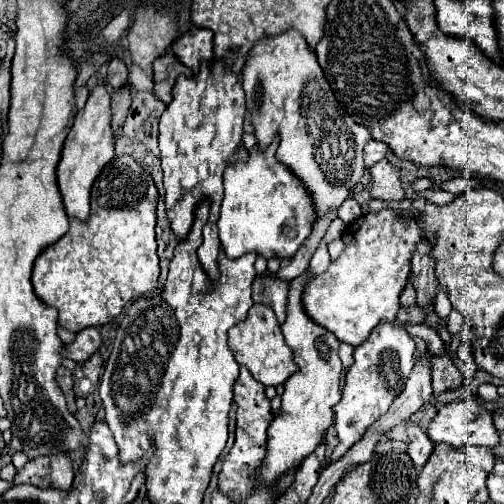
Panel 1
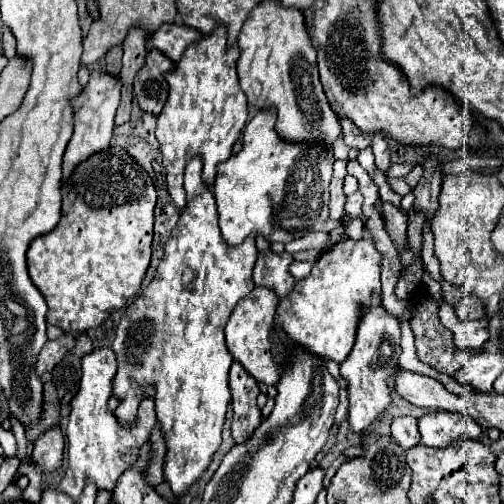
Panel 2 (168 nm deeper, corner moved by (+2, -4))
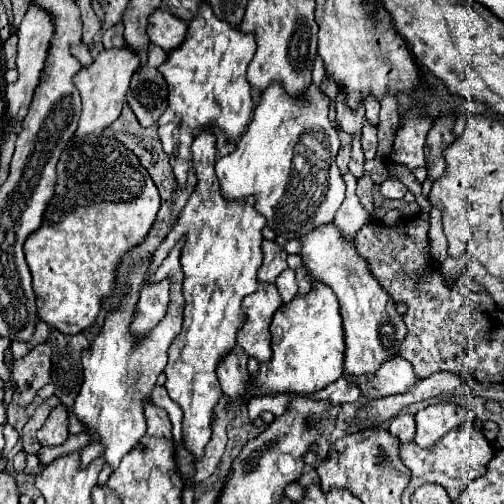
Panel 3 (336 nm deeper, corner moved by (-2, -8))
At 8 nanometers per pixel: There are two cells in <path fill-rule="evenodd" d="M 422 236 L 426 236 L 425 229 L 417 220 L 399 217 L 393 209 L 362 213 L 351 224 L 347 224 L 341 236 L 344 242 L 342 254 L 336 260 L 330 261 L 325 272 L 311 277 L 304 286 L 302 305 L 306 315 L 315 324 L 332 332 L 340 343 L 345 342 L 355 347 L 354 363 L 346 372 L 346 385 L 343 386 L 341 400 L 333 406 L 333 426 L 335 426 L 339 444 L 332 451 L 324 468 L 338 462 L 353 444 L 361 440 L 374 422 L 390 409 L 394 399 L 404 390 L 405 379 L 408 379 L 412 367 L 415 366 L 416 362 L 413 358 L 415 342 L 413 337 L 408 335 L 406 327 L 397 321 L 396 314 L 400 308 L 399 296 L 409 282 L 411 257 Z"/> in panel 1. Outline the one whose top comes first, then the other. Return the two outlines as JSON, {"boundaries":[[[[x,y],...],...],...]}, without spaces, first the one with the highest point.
{"boundaries":[[[[383,209],[378,212],[361,214],[351,224],[347,224],[341,240],[344,242],[342,254],[331,260],[328,268],[322,274],[311,277],[304,286],[302,305],[306,315],[332,332],[341,343],[358,347],[368,339],[372,329],[381,321],[397,321],[396,314],[400,308],[400,294],[411,273],[411,257],[415,247],[425,235],[425,229],[417,220],[409,217],[399,217],[393,209]]],[[[381,321],[372,329],[368,339],[355,347],[354,363],[346,372],[346,385],[343,386],[341,400],[333,406],[333,426],[339,444],[327,459],[324,468],[338,462],[353,444],[361,440],[374,422],[390,409],[394,399],[404,390],[405,379],[408,379],[415,366],[414,351],[413,337],[408,335],[406,327],[400,321]]]]}

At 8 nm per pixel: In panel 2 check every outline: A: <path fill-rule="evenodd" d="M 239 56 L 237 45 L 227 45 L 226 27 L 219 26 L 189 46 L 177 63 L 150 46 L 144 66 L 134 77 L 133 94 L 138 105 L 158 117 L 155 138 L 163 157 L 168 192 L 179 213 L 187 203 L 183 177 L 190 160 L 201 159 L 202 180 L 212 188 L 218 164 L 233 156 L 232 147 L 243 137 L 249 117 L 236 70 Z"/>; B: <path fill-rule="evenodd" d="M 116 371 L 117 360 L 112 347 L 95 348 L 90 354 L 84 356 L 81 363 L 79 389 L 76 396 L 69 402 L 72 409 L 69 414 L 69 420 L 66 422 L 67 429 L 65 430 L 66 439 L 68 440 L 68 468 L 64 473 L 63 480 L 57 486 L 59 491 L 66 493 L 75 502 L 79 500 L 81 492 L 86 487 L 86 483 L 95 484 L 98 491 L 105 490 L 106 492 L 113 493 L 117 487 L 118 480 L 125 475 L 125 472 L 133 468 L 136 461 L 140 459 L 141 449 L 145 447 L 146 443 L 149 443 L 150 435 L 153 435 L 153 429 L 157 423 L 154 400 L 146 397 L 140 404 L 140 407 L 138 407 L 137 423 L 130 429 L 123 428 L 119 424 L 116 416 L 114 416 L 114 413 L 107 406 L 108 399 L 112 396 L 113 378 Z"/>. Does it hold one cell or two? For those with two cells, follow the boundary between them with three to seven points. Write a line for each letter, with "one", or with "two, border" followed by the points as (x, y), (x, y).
A: two, border (175, 63), (174, 69), (164, 75), (168, 84), (167, 97), (161, 110), (156, 114)
B: one

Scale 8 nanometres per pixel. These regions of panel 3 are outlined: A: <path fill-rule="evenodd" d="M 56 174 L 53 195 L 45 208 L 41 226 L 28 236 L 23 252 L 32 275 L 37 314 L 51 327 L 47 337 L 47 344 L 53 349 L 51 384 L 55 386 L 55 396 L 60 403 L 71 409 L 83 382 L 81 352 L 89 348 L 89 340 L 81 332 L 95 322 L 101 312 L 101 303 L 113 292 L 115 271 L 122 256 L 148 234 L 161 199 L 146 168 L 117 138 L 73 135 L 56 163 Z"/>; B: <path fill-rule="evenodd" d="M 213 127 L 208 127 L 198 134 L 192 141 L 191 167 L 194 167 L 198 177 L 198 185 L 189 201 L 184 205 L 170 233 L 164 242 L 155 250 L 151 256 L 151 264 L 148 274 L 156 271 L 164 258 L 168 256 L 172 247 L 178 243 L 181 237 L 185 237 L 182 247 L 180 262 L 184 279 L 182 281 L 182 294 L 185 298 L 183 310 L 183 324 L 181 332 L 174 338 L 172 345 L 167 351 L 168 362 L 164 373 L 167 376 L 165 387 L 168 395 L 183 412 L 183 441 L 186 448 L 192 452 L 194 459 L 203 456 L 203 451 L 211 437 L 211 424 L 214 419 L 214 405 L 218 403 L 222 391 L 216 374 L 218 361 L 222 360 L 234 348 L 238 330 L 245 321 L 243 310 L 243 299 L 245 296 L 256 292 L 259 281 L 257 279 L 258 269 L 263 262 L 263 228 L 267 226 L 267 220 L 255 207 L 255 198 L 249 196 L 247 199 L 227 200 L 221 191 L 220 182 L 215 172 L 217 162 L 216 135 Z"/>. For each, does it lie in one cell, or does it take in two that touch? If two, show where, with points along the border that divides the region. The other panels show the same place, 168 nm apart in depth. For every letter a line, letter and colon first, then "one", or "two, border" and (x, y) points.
A: two, border (51, 327), (64, 333), (80, 333)
B: one

